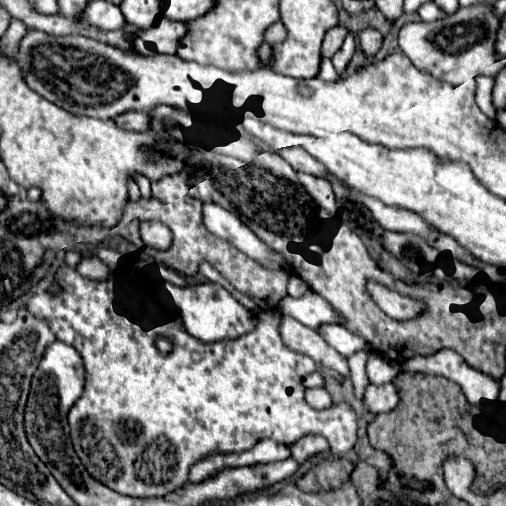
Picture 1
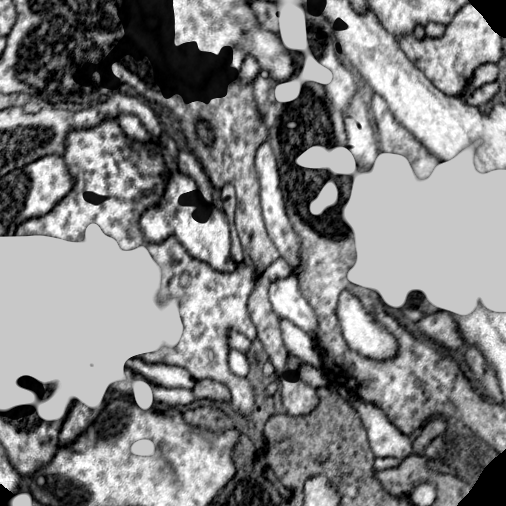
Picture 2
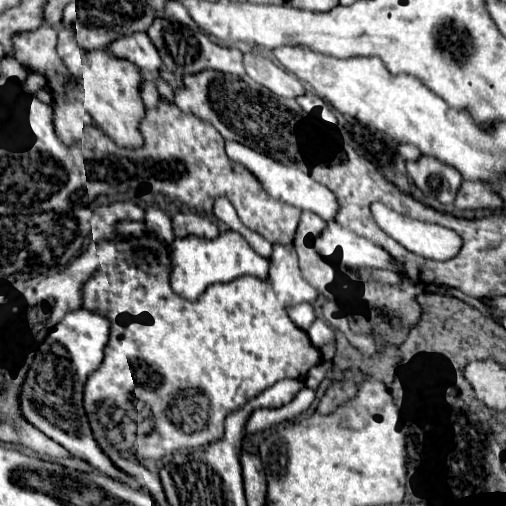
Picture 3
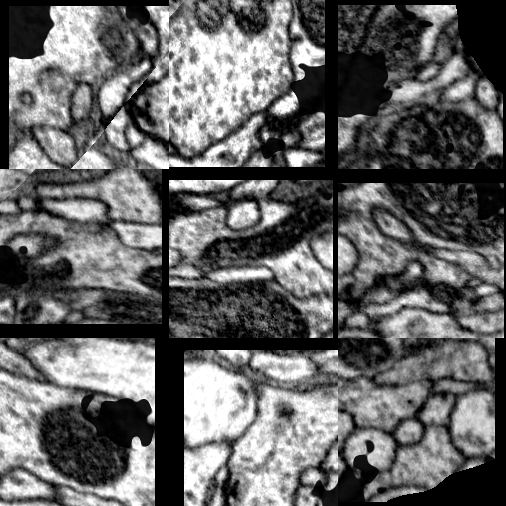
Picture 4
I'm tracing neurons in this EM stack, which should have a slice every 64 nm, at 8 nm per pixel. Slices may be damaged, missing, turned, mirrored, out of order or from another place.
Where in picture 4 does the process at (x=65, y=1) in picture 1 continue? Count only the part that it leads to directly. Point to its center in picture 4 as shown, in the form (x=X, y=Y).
(x=436, y=408)

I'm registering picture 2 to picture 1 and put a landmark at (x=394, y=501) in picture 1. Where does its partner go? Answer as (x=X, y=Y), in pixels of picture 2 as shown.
(x=250, y=487)

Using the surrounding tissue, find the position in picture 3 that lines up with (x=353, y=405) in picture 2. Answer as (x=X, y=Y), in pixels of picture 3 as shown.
(x=452, y=298)

